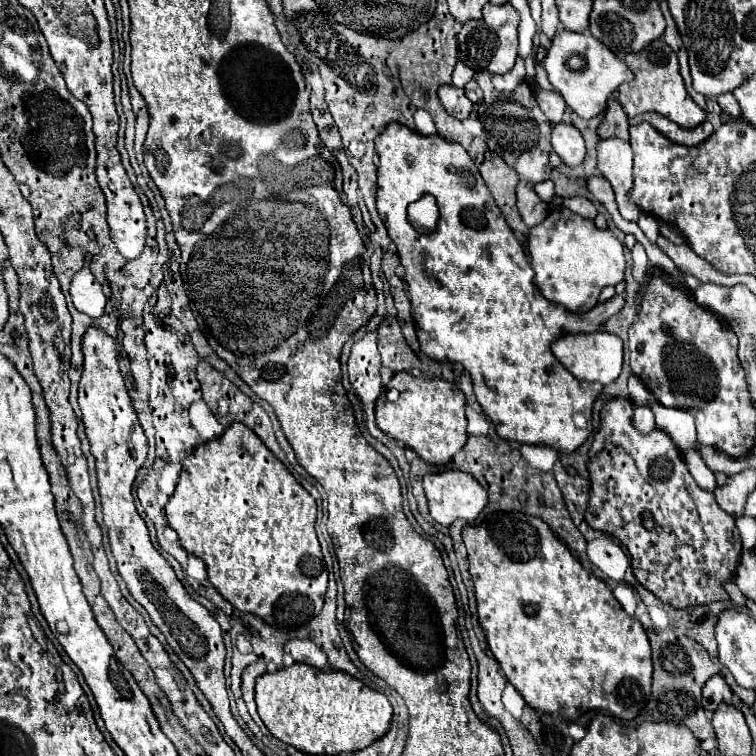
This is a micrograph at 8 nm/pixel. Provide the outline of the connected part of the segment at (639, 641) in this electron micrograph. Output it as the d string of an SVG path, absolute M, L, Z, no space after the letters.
M519 511L493 513L479 525L467 525L463 529L463 543L469 555L479 623L489 649L529 707L545 713L559 711L571 721L591 709L609 711L625 721L641 713L651 695L653 673L645 629L623 611L611 589L571 555L545 521Z

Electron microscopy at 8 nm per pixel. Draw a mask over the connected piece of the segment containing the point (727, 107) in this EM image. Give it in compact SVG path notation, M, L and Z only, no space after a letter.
M731 93L719 95L719 97L717 97L717 103L719 103L719 107L723 109L723 113L727 113L729 117L733 117L733 119L739 119L739 117L741 117L739 103L737 103L737 99L735 99Z

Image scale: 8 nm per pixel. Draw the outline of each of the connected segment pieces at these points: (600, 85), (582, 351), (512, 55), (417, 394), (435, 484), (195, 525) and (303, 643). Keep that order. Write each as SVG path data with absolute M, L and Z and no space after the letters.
M565 29L555 35L553 45L549 47L543 61L543 67L555 91L565 97L565 103L581 119L591 119L603 113L607 109L609 95L615 93L621 83L633 79L633 73L629 71L625 61L621 61L613 51L609 51L609 47L605 47L599 39L593 39L593 35L589 33L575 33Z
M597 331L597 333L577 333L577 335L565 335L559 337L553 345L551 345L553 355L581 381L599 381L603 385L615 381L621 373L621 365L623 365L623 341L613 335L613 333L605 333L605 331Z
M487 3L483 7L483 19L467 21L459 33L461 61L475 71L487 71L491 75L507 73L513 67L513 61L517 59L517 47L519 47L517 25L519 25L519 13L511 3L505 5Z
M407 371L395 373L389 387L399 391L397 401L387 401L385 395L377 399L377 427L399 439L405 447L411 447L423 461L431 465L445 465L467 443L467 419L465 419L465 395L463 391L445 379L415 377Z
M441 471L441 473L425 475L423 487L425 487L427 501L429 501L431 517L445 527L449 527L455 519L473 521L487 505L487 491L471 475L467 475L463 471Z
M231 423L221 437L197 445L181 465L181 475L165 513L179 535L181 547L203 559L211 585L235 609L253 613L285 633L317 617L327 591L327 569L315 535L317 509L315 499L295 481L287 467L243 423Z
M291 639L285 643L285 653L293 657L295 663L307 663L317 669L327 667L327 655L311 639Z

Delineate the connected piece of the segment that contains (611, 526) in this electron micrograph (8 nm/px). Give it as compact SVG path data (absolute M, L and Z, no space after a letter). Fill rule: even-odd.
M619 395L607 401L601 409L601 425L589 449L587 469L591 477L591 493L585 521L589 527L605 531L611 537L619 539L629 549L635 577L663 603L681 609L707 605L713 601L729 601L723 583L733 579L741 557L741 537L735 527L735 519L715 503L713 493L697 487L695 479L685 467L685 461L679 457L679 447L665 431L653 429L649 435L641 435L633 427L631 417L633 403L629 395ZM645 511L649 511L655 521L655 527L651 531L647 531L643 525Z

